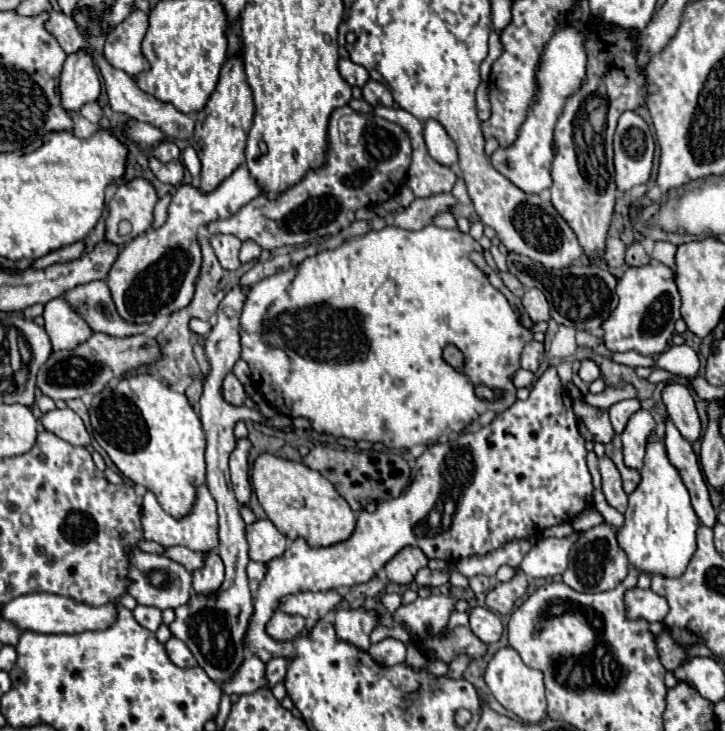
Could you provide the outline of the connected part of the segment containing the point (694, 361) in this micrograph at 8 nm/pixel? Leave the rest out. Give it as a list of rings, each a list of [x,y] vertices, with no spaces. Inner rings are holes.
[[[672,345],[656,361],[658,367],[676,373],[678,377],[694,377],[698,373],[698,355],[688,345]]]

